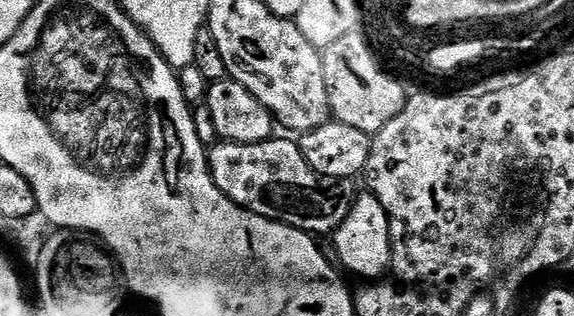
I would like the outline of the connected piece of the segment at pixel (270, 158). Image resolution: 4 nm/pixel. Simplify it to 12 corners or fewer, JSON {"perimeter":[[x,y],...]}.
{"perimeter":[[296,139],[208,149],[242,208],[328,237],[354,197]]}

